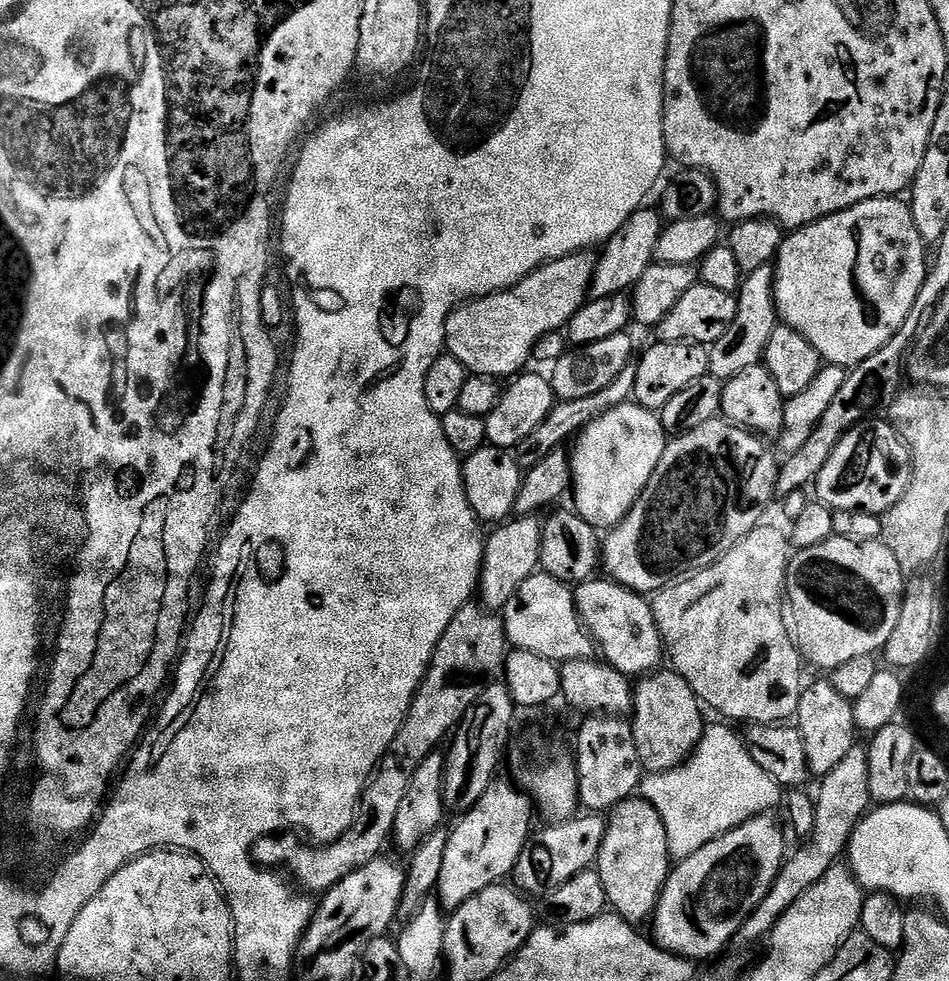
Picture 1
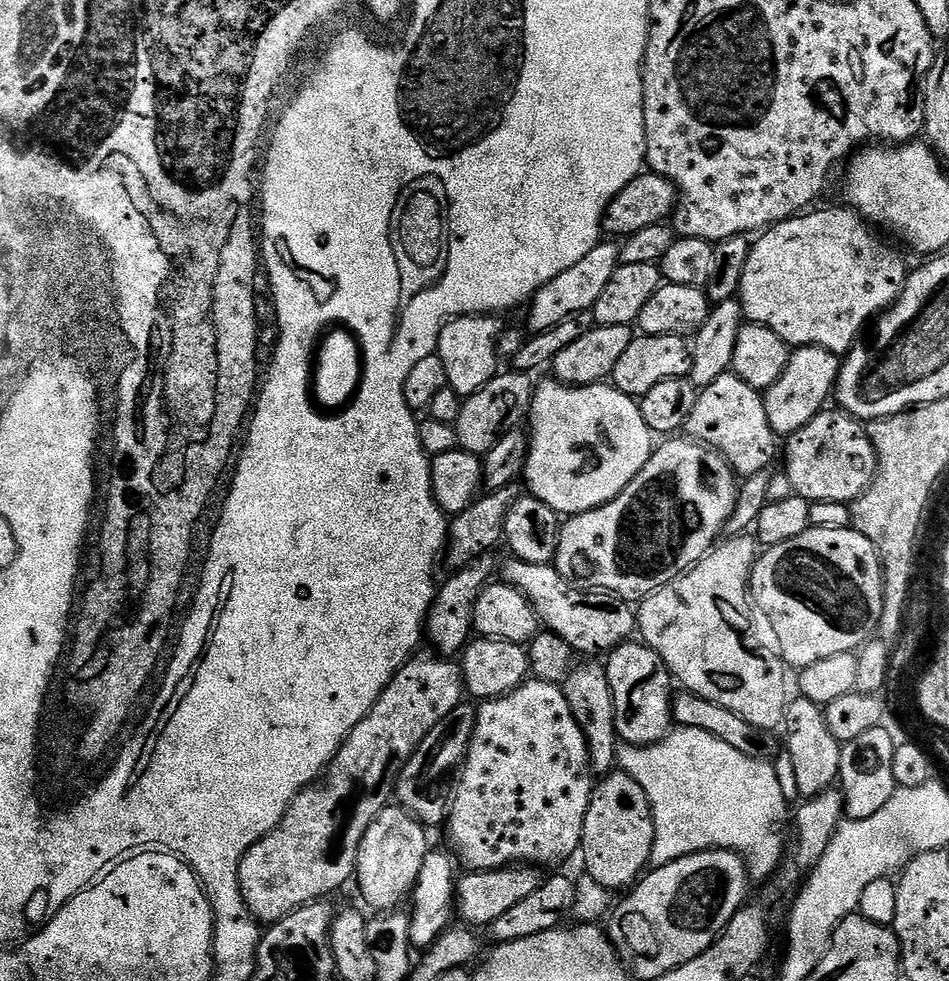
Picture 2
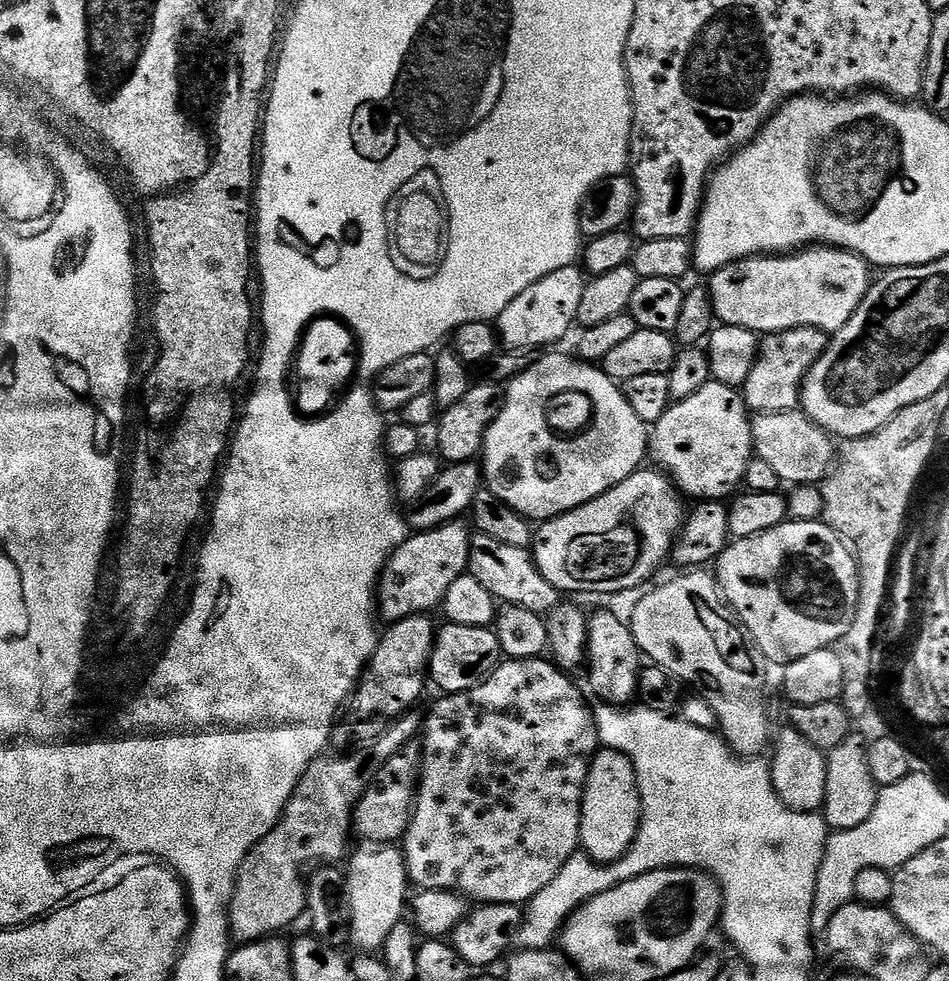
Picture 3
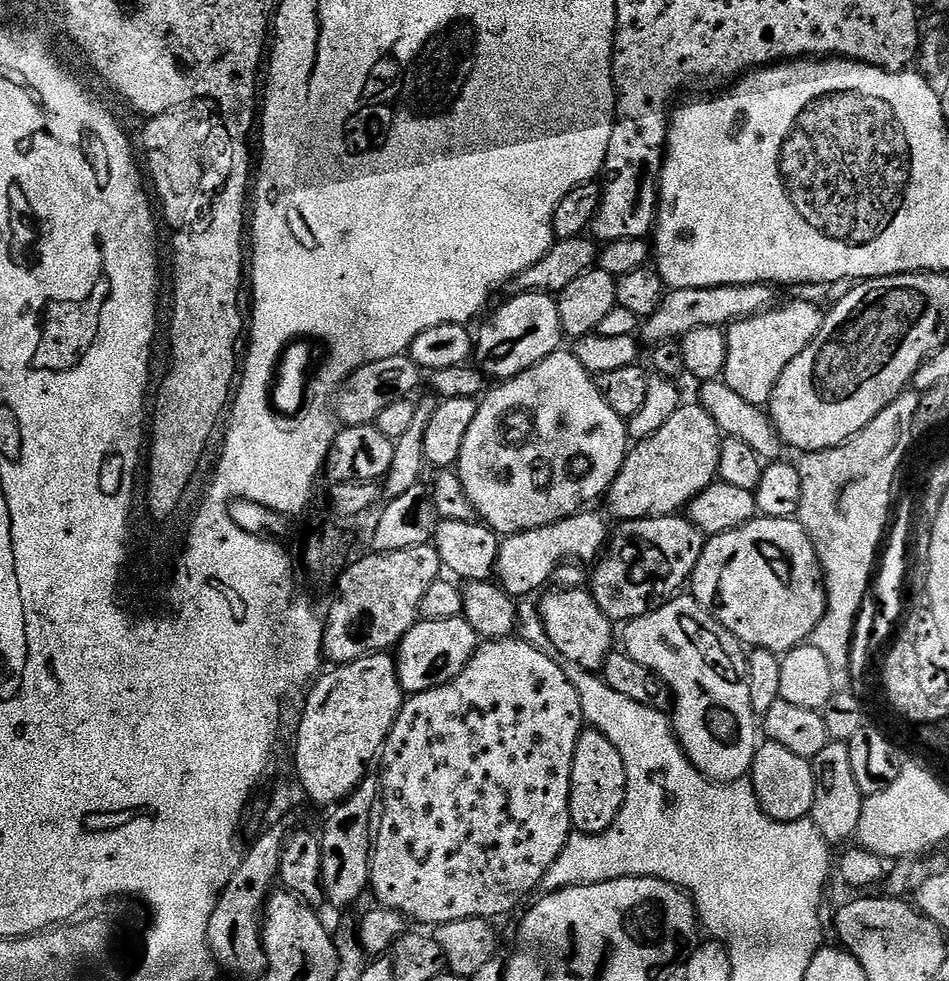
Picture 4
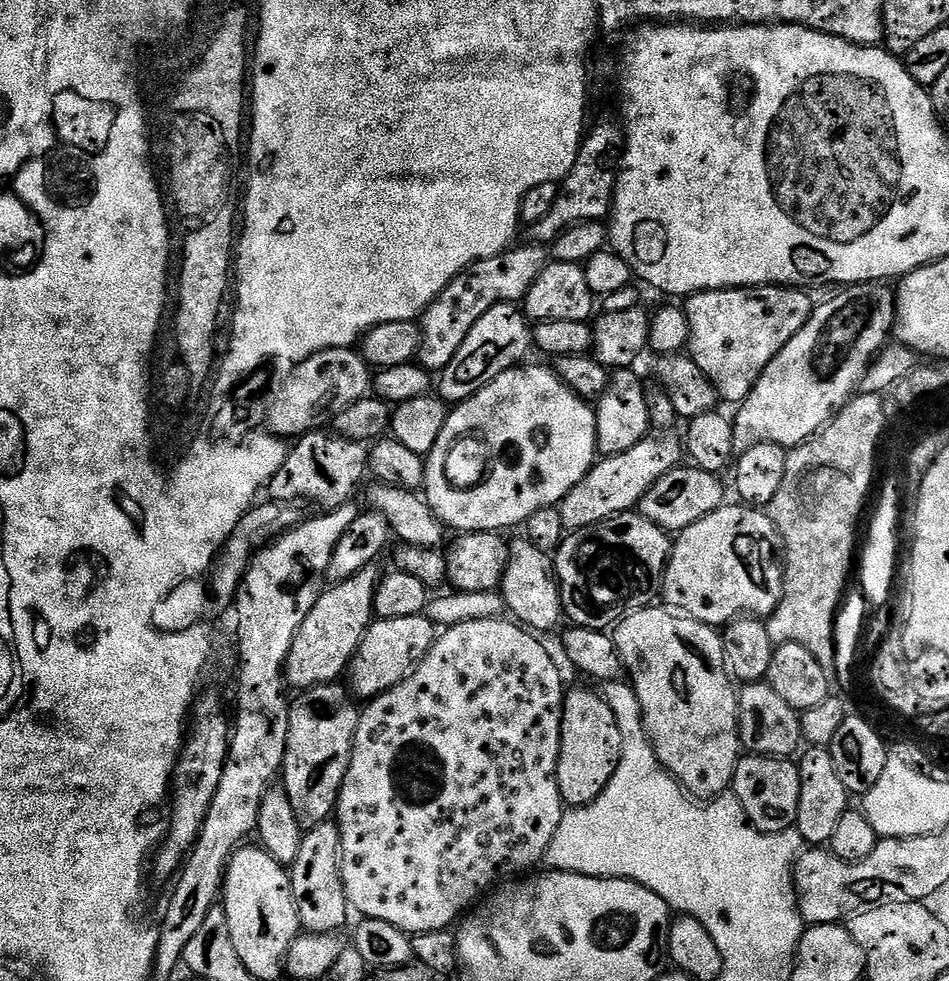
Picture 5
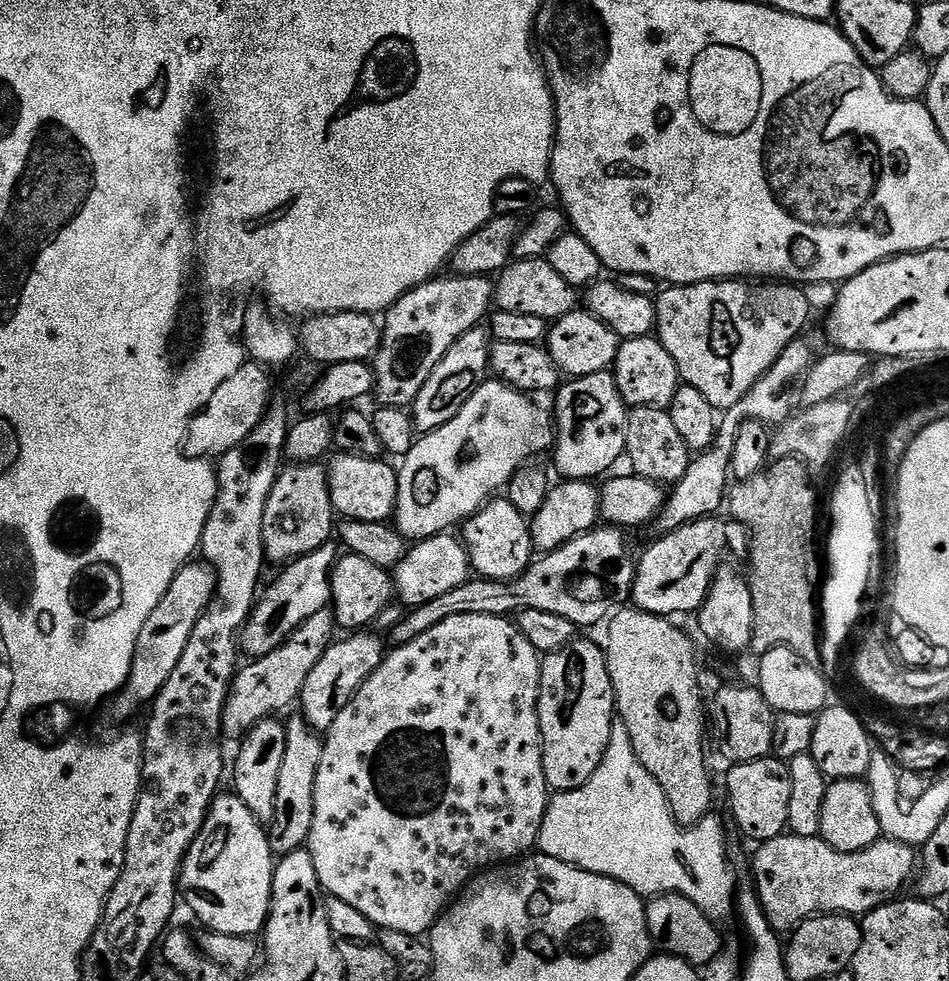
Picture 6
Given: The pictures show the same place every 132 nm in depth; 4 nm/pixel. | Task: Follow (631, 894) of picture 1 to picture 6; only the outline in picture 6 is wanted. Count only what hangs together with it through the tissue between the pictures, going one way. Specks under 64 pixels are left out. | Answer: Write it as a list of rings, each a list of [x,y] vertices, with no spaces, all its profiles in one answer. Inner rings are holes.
[[[577,638],[571,644],[557,652],[547,653],[540,665],[540,697],[538,698],[538,718],[540,733],[544,743],[544,773],[549,789],[553,793],[578,790],[594,778],[594,770],[602,762],[606,754],[606,746],[610,742],[612,723],[618,719],[616,711],[616,695],[608,673],[608,657],[605,649],[600,648],[592,640]]]

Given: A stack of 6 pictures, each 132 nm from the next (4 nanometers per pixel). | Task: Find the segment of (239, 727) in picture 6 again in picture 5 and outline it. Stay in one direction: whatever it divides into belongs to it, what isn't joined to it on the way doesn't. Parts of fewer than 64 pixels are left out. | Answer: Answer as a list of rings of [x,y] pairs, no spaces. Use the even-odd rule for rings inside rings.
[[[376,566],[363,568],[357,576],[333,583],[320,593],[314,610],[306,614],[306,622],[302,622],[284,663],[284,678],[289,689],[316,688],[319,684],[339,681],[347,673],[348,665],[374,619],[376,590],[382,579],[378,569]]]

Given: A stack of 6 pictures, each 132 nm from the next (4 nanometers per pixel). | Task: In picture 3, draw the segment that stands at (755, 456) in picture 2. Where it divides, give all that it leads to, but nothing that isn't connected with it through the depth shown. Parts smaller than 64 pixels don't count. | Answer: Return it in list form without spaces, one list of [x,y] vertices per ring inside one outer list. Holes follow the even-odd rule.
[[[711,379],[706,386],[702,386],[702,390],[698,390],[698,394],[690,394],[690,398],[669,404],[660,421],[651,425],[648,456],[656,463],[653,465],[663,472],[685,497],[693,496],[693,501],[696,502],[725,501],[737,491],[736,487],[744,484],[744,475],[754,458],[752,416],[748,405],[744,403],[743,395],[737,389]]]

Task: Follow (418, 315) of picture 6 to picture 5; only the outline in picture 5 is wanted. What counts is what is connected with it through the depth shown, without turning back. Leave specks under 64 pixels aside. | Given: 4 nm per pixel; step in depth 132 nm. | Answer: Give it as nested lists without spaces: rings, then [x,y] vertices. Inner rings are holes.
[[[531,242],[525,243],[525,245],[525,248],[516,246],[494,258],[479,260],[477,264],[470,265],[468,271],[463,272],[455,280],[451,280],[446,286],[446,290],[442,290],[442,294],[424,311],[422,317],[422,343],[418,360],[427,372],[440,374],[443,371],[447,364],[451,362],[451,359],[454,358],[454,354],[458,353],[458,348],[462,346],[462,342],[466,340],[470,330],[473,330],[475,323],[491,307],[505,302],[523,301],[525,294],[530,290],[530,286],[534,286],[536,279],[541,276],[550,263],[550,252],[545,245]]]

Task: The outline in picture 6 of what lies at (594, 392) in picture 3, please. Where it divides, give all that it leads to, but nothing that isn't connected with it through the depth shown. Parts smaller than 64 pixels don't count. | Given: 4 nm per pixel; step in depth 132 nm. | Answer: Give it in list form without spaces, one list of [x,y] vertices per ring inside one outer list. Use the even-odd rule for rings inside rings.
[[[488,378],[477,389],[476,393],[470,397],[469,401],[462,406],[462,410],[459,410],[458,414],[454,415],[454,418],[450,419],[450,422],[446,422],[440,429],[434,429],[434,431],[421,435],[417,439],[416,443],[412,445],[412,449],[409,450],[402,458],[404,465],[399,465],[398,468],[398,498],[396,499],[396,511],[394,513],[394,527],[396,531],[403,534],[404,539],[409,542],[419,542],[422,540],[428,540],[431,536],[439,536],[452,530],[452,527],[463,525],[464,521],[468,520],[471,516],[475,516],[489,499],[495,497],[497,494],[503,493],[507,489],[508,484],[511,483],[516,472],[525,467],[529,463],[528,460],[531,456],[536,456],[539,452],[544,452],[553,447],[554,444],[554,420],[551,415],[548,416],[542,409],[536,408],[536,404],[531,395],[519,392],[516,388],[512,388],[509,384],[505,384],[503,380],[499,378]]]

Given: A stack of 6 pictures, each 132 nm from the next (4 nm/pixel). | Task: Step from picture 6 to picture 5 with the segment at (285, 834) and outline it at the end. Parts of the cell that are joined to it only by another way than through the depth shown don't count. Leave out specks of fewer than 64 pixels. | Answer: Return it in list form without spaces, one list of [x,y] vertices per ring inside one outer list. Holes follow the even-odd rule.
[[[343,683],[319,684],[299,693],[288,705],[288,737],[282,786],[294,806],[294,818],[307,830],[335,813],[336,799],[352,757],[361,709]]]

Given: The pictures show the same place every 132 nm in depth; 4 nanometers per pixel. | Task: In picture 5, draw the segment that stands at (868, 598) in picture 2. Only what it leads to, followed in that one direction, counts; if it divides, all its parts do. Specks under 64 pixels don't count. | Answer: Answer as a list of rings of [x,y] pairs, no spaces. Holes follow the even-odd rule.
[[[725,503],[723,508],[714,510],[714,514],[706,514],[706,518],[682,530],[675,537],[672,556],[666,566],[663,603],[669,609],[691,616],[703,624],[728,626],[745,614],[749,617],[767,618],[776,611],[784,593],[784,570],[782,556],[778,551],[780,536],[776,533],[774,522],[767,511],[735,503]]]

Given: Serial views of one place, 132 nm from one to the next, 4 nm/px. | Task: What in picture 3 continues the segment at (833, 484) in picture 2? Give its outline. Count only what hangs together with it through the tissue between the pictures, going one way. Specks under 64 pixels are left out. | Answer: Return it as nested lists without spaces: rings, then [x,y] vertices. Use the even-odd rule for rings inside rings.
[[[803,410],[762,412],[752,416],[752,442],[755,455],[768,463],[785,485],[819,485],[834,467],[838,448],[833,437],[822,430]]]

